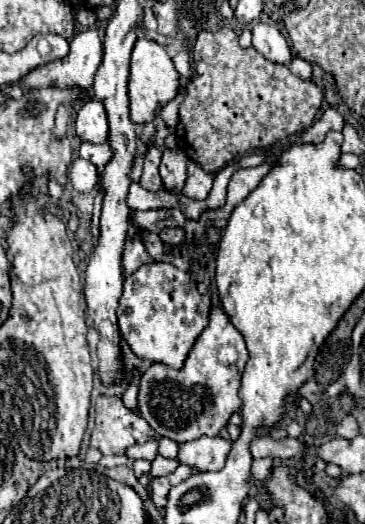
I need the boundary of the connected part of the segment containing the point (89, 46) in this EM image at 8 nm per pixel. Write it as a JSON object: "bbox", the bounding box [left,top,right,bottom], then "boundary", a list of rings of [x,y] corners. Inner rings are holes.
{"bbox":[20,27,104,89],"boundary":[[[94,27],[80,31],[78,35],[74,35],[74,39],[70,41],[70,53],[64,59],[52,61],[48,65],[42,65],[34,71],[30,71],[20,85],[24,89],[28,87],[48,87],[48,85],[58,85],[58,87],[82,87],[82,89],[90,89],[94,83],[94,75],[96,69],[102,65],[102,57],[104,57],[104,45],[98,37],[98,31]]]}

